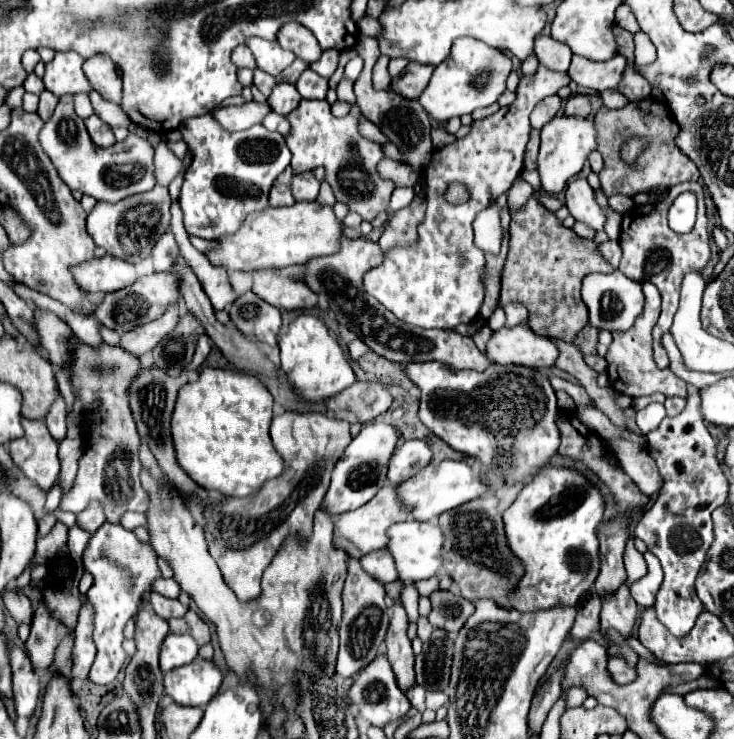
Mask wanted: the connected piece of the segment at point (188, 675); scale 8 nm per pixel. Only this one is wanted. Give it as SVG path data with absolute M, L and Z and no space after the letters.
M195 658L191 664L173 668L163 676L165 690L177 704L199 708L205 708L219 692L221 682L221 670L213 664L213 660L203 658Z

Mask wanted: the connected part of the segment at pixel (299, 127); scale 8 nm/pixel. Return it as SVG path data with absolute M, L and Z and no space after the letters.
M301 100L297 110L289 114L291 132L287 136L287 146L293 154L291 168L295 174L309 172L317 166L325 168L325 178L331 184L337 202L347 204L351 212L363 216L363 220L371 222L377 214L389 210L389 198L393 192L393 182L381 180L377 174L377 162L383 156L381 146L363 138L357 130L357 116L347 114L343 118L335 118L327 100Z

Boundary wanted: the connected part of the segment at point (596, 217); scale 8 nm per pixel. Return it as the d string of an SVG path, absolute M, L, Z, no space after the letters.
M575 178L565 190L565 206L575 220L583 220L593 230L603 230L605 212L597 206L593 198L593 188L585 178Z

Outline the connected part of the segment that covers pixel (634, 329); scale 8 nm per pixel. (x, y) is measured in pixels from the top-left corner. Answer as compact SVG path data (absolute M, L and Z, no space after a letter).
M643 282L643 294L645 294L645 306L643 312L639 314L639 318L635 320L635 324L629 330L617 332L613 330L613 342L609 348L607 358L607 376L609 376L609 386L615 392L621 394L629 394L631 398L639 398L639 396L647 396L647 394L655 394L661 392L667 398L669 396L679 396L685 398L687 396L687 384L681 382L681 378L677 378L671 370L661 370L655 360L653 360L653 348L651 348L651 330L657 324L659 312L661 312L661 296L659 290L651 284L651 282Z

